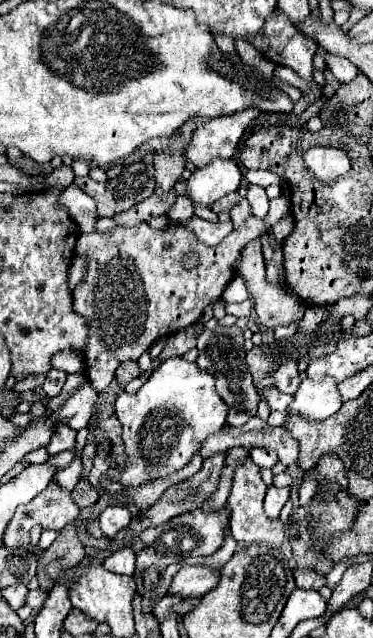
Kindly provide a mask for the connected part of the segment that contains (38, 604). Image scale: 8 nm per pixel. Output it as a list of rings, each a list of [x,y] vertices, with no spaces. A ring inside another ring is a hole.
[[[28,590],[28,594],[26,594],[26,604],[28,604],[30,608],[34,608],[34,610],[40,610],[40,608],[44,606],[46,598],[48,598],[48,594],[42,592],[42,590]]]

